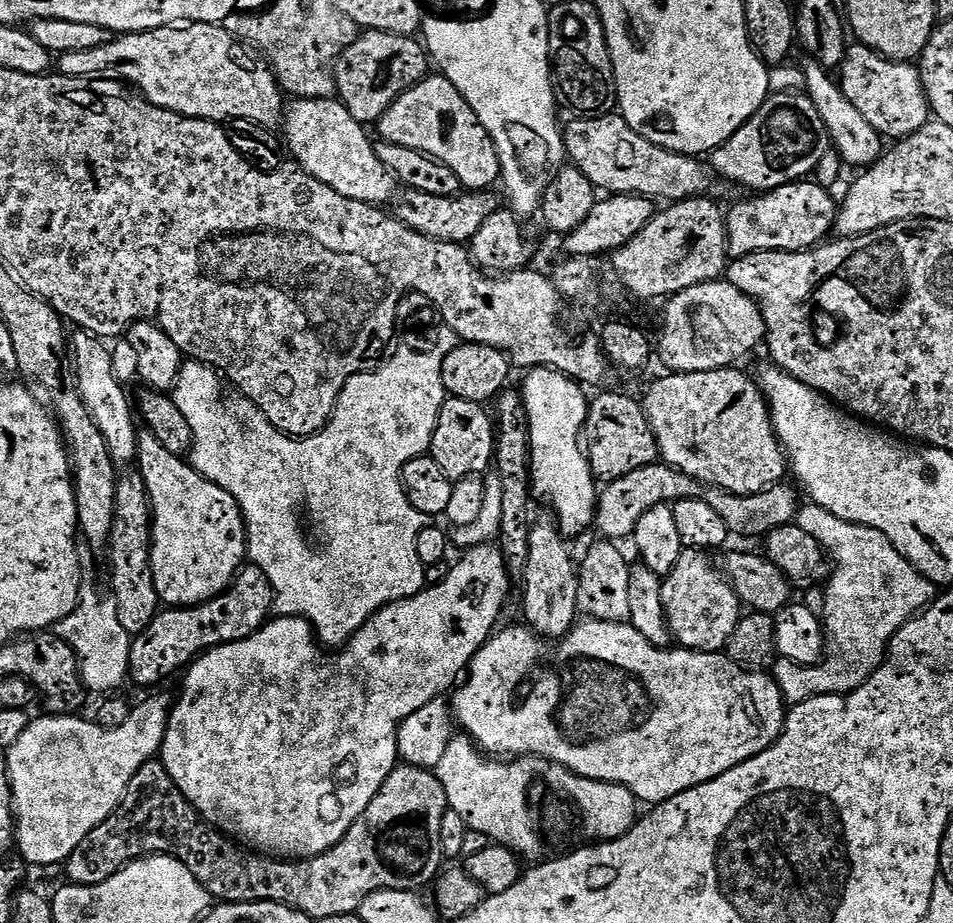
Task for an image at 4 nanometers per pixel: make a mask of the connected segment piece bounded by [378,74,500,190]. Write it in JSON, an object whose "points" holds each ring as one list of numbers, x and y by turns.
{"points":[[429,74,420,80,410,90,406,90,386,110,386,114,378,122,380,140,394,142,398,146,410,146,410,150,425,152,433,156,438,162,450,166,454,174,458,174,461,185,468,190,488,190,492,183,500,180,500,159,498,150,482,122,478,122,478,114,470,110,466,98,458,94,458,90,444,76]]}

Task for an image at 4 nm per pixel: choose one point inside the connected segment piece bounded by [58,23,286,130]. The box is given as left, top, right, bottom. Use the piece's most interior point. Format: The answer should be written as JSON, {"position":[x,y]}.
{"position":[198,70]}

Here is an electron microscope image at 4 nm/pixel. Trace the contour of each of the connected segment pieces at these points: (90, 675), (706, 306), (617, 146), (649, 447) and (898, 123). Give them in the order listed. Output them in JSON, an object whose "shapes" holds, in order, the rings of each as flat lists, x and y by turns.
{"shapes":[[[81,591,80,603,55,625,54,631,70,646,70,650,74,650,76,664,80,667,80,679,89,693,116,694,124,683,129,683,132,636,122,630,122,622,118,622,116,606,111,599,104,597,103,600,96,592]],[[728,278,707,280,698,286,690,286,667,301,664,308,664,321,660,324,660,337,655,337,654,352,665,364,669,373,705,372,719,368,733,367,743,356,748,356,756,347,761,347,765,339,764,313,751,300,747,292,741,290,739,283,728,281]],[[619,114,572,118,563,125,564,146,569,161,586,178,590,178,592,187,604,194,617,196,644,196,659,202,675,202,704,198,709,195,714,181,711,167,703,159,683,156,654,146,638,130,634,130]],[[620,392,592,396,582,433,588,465,597,481,617,480,647,464,657,463,656,439,639,399,631,400]],[[852,42,844,50,838,69,838,85,851,105,857,108,858,114,862,114,862,118,866,118,866,122,870,122,870,126,889,141,899,142,929,123,930,109,920,71,911,63,888,60,865,44]]]}

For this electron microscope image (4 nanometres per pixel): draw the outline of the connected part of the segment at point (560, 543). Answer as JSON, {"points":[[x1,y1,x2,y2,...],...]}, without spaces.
{"points":[[551,519,540,520,528,530,529,560,522,577,524,583,524,620,541,638,559,638,572,631,578,620,578,564,568,553,565,537]]}

